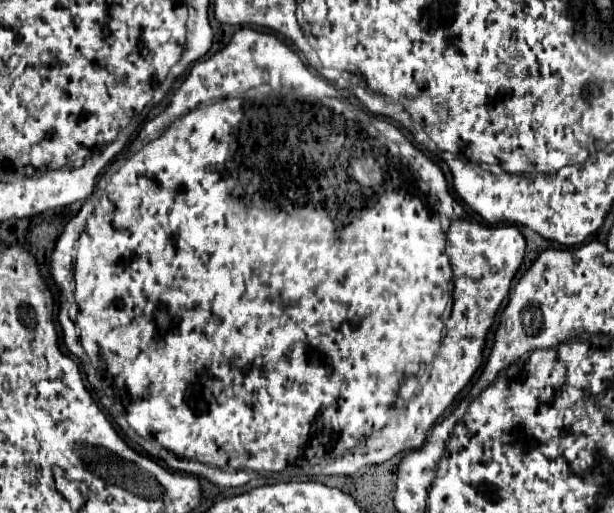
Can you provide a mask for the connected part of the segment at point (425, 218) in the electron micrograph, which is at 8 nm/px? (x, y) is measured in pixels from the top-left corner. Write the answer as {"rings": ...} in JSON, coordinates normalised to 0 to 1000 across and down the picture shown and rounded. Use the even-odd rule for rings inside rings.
{"rings":[[[401,53],[401,57],[384,60],[381,72],[375,76],[375,84],[371,84],[365,96],[358,96],[352,107],[345,107],[345,111],[339,111],[339,115],[332,115],[332,119],[322,119],[322,123],[309,135],[309,142],[306,142],[306,150],[296,158],[296,166],[293,166],[293,170],[283,177],[283,185],[277,189],[274,209],[270,209],[257,228],[244,232],[238,244],[233,244],[220,271],[217,271],[200,294],[200,302],[192,304],[192,333],[186,329],[173,329],[173,333],[169,331],[161,345],[158,365],[171,366],[171,372],[166,376],[166,384],[160,388],[160,400],[156,400],[156,407],[153,407],[153,419],[143,427],[140,446],[137,446],[137,431],[140,431],[140,423],[121,423],[121,427],[107,439],[104,454],[98,458],[98,466],[91,470],[91,481],[88,481],[85,501],[81,501],[81,540],[85,540],[85,548],[88,548],[88,556],[91,556],[91,563],[94,563],[98,571],[119,569],[124,548],[124,567],[121,567],[121,575],[124,575],[124,591],[127,591],[127,618],[124,618],[124,630],[127,630],[127,637],[130,637],[130,663],[127,641],[124,634],[117,630],[117,622],[111,618],[111,606],[107,606],[107,598],[104,598],[104,583],[98,583],[94,630],[98,630],[98,637],[101,637],[101,661],[104,661],[107,680],[111,680],[114,688],[121,688],[121,692],[124,692],[127,700],[134,700],[134,704],[140,704],[140,692],[143,692],[150,715],[160,723],[160,735],[163,735],[163,743],[166,743],[166,758],[173,762],[173,770],[179,774],[179,782],[186,786],[186,793],[205,813],[208,828],[212,828],[228,852],[235,852],[231,860],[218,860],[218,864],[225,864],[225,867],[238,879],[238,856],[241,856],[241,860],[251,860],[254,867],[267,871],[267,875],[257,883],[257,895],[264,895],[277,914],[283,914],[283,918],[296,918],[296,922],[306,922],[306,926],[316,926],[316,930],[329,930],[329,934],[342,938],[342,942],[352,945],[352,949],[391,949],[391,945],[404,942],[407,934],[414,934],[414,918],[420,918],[420,922],[427,922],[427,918],[440,918],[440,922],[446,922],[446,918],[450,918],[450,922],[479,922],[479,926],[485,926],[485,930],[511,930],[511,926],[518,926],[518,910],[521,910],[521,922],[528,922],[528,926],[580,926],[583,914],[593,910],[593,906],[625,903],[625,899],[638,895],[642,887],[648,887],[648,883],[655,883],[655,879],[666,881],[681,875],[681,871],[687,871],[687,864],[694,860],[697,840],[704,836],[704,828],[713,821],[717,809],[726,805],[726,797],[736,789],[736,782],[743,778],[743,770],[746,770],[746,766],[749,766],[749,762],[769,743],[772,727],[782,719],[782,712],[785,712],[785,704],[788,704],[792,661],[795,661],[795,649],[798,649],[798,641],[801,641],[801,634],[805,634],[808,606],[811,606],[811,598],[818,595],[818,587],[827,579],[831,552],[834,552],[834,544],[837,544],[837,536],[840,536],[840,528],[844,528],[844,520],[847,520],[847,513],[850,513],[850,505],[853,505],[853,489],[857,489],[853,458],[850,458],[837,439],[798,442],[798,439],[769,435],[769,427],[743,427],[743,431],[736,431],[736,439],[733,439],[733,446],[730,446],[730,478],[726,478],[726,454],[723,454],[723,446],[720,446],[717,419],[713,419],[707,407],[700,407],[697,396],[694,396],[697,365],[700,365],[700,380],[704,380],[707,388],[710,388],[710,384],[730,384],[730,380],[733,380],[730,353],[726,353],[723,333],[717,329],[717,322],[707,318],[707,314],[704,314],[697,302],[691,302],[684,290],[678,290],[674,310],[681,306],[681,322],[678,322],[678,314],[674,314],[674,329],[681,329],[681,333],[674,333],[671,322],[664,318],[664,310],[655,306],[655,302],[648,298],[648,283],[645,283],[642,275],[635,275],[635,271],[616,251],[619,232],[609,228],[609,220],[606,220],[603,212],[598,214],[607,224],[596,220],[590,209],[570,201],[567,193],[552,189],[552,175],[555,170],[577,185],[577,181],[570,177],[570,158],[567,158],[550,135],[528,131],[528,127],[521,123],[515,99],[508,96],[508,88],[505,88],[502,76],[498,76],[498,64],[495,64],[495,99],[485,103],[492,115],[489,115],[489,111],[485,111],[485,107],[482,107],[482,103],[479,103],[463,80],[456,80],[450,68],[443,68],[443,64],[427,64],[427,60],[417,60],[417,57],[404,57],[404,53]],[[539,185],[544,185],[544,220],[537,220],[537,240],[528,240],[524,248],[511,248],[511,244],[508,244],[508,240],[511,242],[511,226],[515,226],[511,214],[515,211],[539,211]],[[537,298],[544,302],[541,314],[534,314],[534,302],[537,302]],[[547,302],[560,306],[560,310],[567,314],[567,322],[570,322],[570,353],[573,353],[573,368],[570,368],[570,372],[544,372],[544,341],[550,341],[550,329],[544,329]],[[736,528],[739,528],[739,595],[736,595],[736,610],[733,610],[733,618],[730,618],[730,626],[726,626],[726,641],[723,641],[726,653],[720,657],[720,634],[723,634],[723,630],[720,630],[720,614],[723,614],[723,602],[726,602],[726,595],[730,595],[730,587],[733,587],[730,552],[733,552],[733,544],[736,544]],[[700,708],[704,708],[700,735],[697,735],[691,758],[681,766],[684,735],[694,727],[694,719],[700,715]],[[492,840],[505,844],[505,899],[498,899],[498,895],[502,895],[502,887],[498,887],[502,875],[498,875],[498,852],[492,848]],[[342,906],[349,906],[349,910],[381,910],[381,914],[391,914],[391,918],[349,914],[349,910],[342,910]]]}

